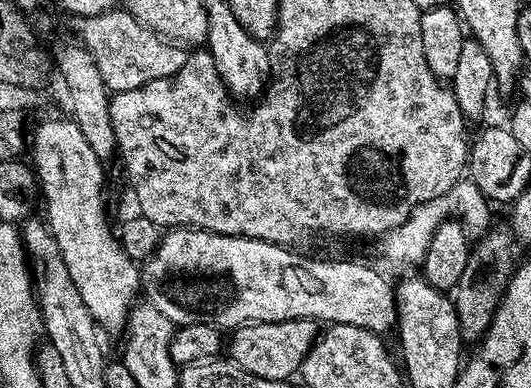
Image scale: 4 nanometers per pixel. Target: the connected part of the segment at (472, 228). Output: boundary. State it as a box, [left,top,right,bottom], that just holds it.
[382,180,492,267]

